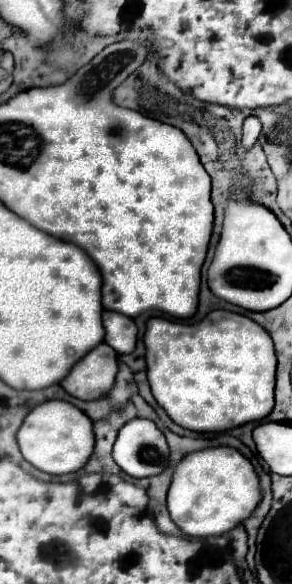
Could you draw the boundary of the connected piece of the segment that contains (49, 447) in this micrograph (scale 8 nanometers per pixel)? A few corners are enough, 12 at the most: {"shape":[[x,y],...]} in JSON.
{"shape":[[68,401],[36,405],[16,433],[36,469],[66,475],[92,455],[92,421]]}

